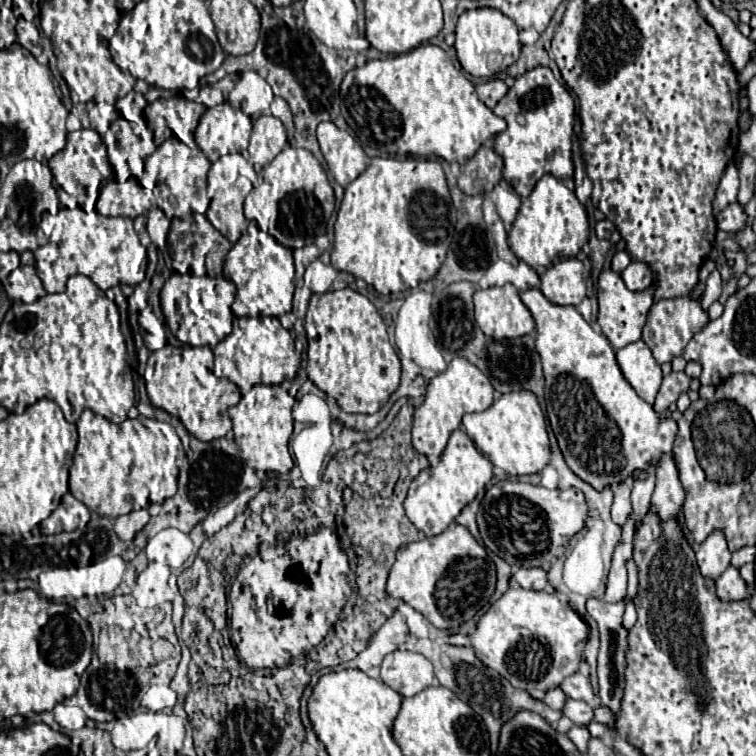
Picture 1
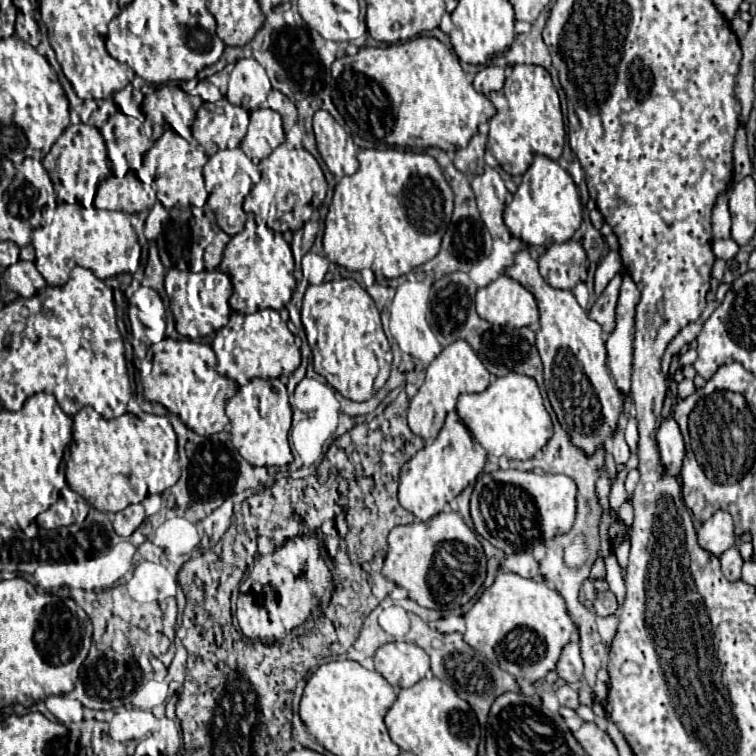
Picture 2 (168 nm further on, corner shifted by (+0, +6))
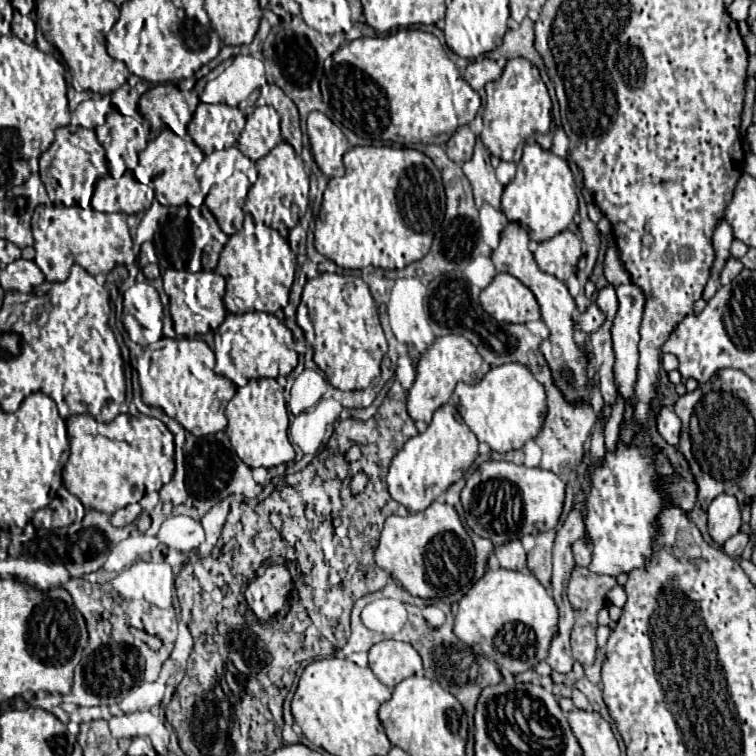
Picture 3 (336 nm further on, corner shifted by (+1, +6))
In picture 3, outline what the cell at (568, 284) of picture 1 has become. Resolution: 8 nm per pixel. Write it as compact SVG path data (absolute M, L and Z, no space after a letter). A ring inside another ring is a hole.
M564 230L554 238L540 242L534 252L538 268L544 270L546 274L556 276L560 282L566 282L572 274L576 274L580 256L582 256L582 242L570 230Z

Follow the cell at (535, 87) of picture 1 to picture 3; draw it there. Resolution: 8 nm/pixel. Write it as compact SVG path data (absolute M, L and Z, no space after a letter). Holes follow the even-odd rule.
M526 58L508 60L502 76L486 84L486 106L484 106L484 130L480 140L492 156L504 162L518 162L526 142L536 142L544 150L550 150L554 138L552 100L546 84L540 78L538 68Z

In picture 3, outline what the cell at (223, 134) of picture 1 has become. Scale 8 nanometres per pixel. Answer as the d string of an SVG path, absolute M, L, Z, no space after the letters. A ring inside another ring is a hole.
M198 104L188 134L204 154L230 148L238 142L246 116L228 104Z

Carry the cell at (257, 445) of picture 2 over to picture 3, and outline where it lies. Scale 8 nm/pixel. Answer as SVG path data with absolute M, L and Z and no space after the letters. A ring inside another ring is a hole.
M256 378L244 388L238 388L234 398L226 404L226 418L226 434L246 466L272 468L294 460L294 448L288 440L288 412L284 390L274 378Z

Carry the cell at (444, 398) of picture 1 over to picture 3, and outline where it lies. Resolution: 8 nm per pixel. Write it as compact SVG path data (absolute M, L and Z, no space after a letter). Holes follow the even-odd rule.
M448 334L444 338L436 338L428 352L422 354L416 368L416 382L408 392L408 414L414 422L432 422L432 414L450 400L458 382L478 384L482 380L482 356L476 346L468 342L464 336Z

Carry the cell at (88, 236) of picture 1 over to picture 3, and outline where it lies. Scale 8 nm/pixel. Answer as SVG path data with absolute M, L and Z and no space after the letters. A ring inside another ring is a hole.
M98 189L92 192L92 198L84 196L82 190L76 194L76 204L72 206L39 205L32 218L32 234L34 234L34 262L44 272L48 282L64 282L70 274L72 264L80 264L92 276L108 274L112 268L120 265L136 263L137 256L133 252L133 240L128 232L126 214L118 212L106 214L94 210L94 197Z

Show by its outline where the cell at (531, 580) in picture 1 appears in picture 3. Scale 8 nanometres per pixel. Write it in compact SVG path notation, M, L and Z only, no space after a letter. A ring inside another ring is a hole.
M520 540L508 542L500 548L494 548L494 554L496 554L502 568L516 570L516 572L526 572L526 550L522 548Z

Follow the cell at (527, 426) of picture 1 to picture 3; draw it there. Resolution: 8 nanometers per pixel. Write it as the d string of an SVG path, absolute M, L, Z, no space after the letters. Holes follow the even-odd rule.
M520 364L490 368L490 372L484 374L476 386L460 382L452 394L452 404L458 408L460 416L476 434L476 438L500 454L524 448L528 440L534 440L540 434L546 418L544 386L526 366Z

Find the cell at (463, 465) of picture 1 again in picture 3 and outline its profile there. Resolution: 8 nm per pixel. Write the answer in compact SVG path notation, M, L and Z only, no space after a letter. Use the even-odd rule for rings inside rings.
M444 404L436 410L432 424L426 428L426 432L410 438L406 446L392 458L386 478L388 492L396 502L406 506L410 512L422 512L468 472L476 456L478 438L464 424L456 406Z

